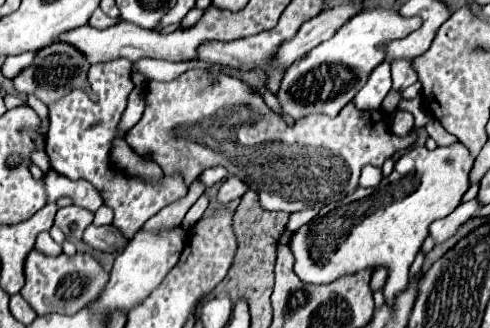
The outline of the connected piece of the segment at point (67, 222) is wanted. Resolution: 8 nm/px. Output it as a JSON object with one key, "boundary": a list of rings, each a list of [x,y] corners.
{"boundary":[[[65,206],[59,208],[55,214],[55,226],[69,238],[69,240],[81,240],[85,228],[93,222],[93,212],[83,210],[81,206]]]}

